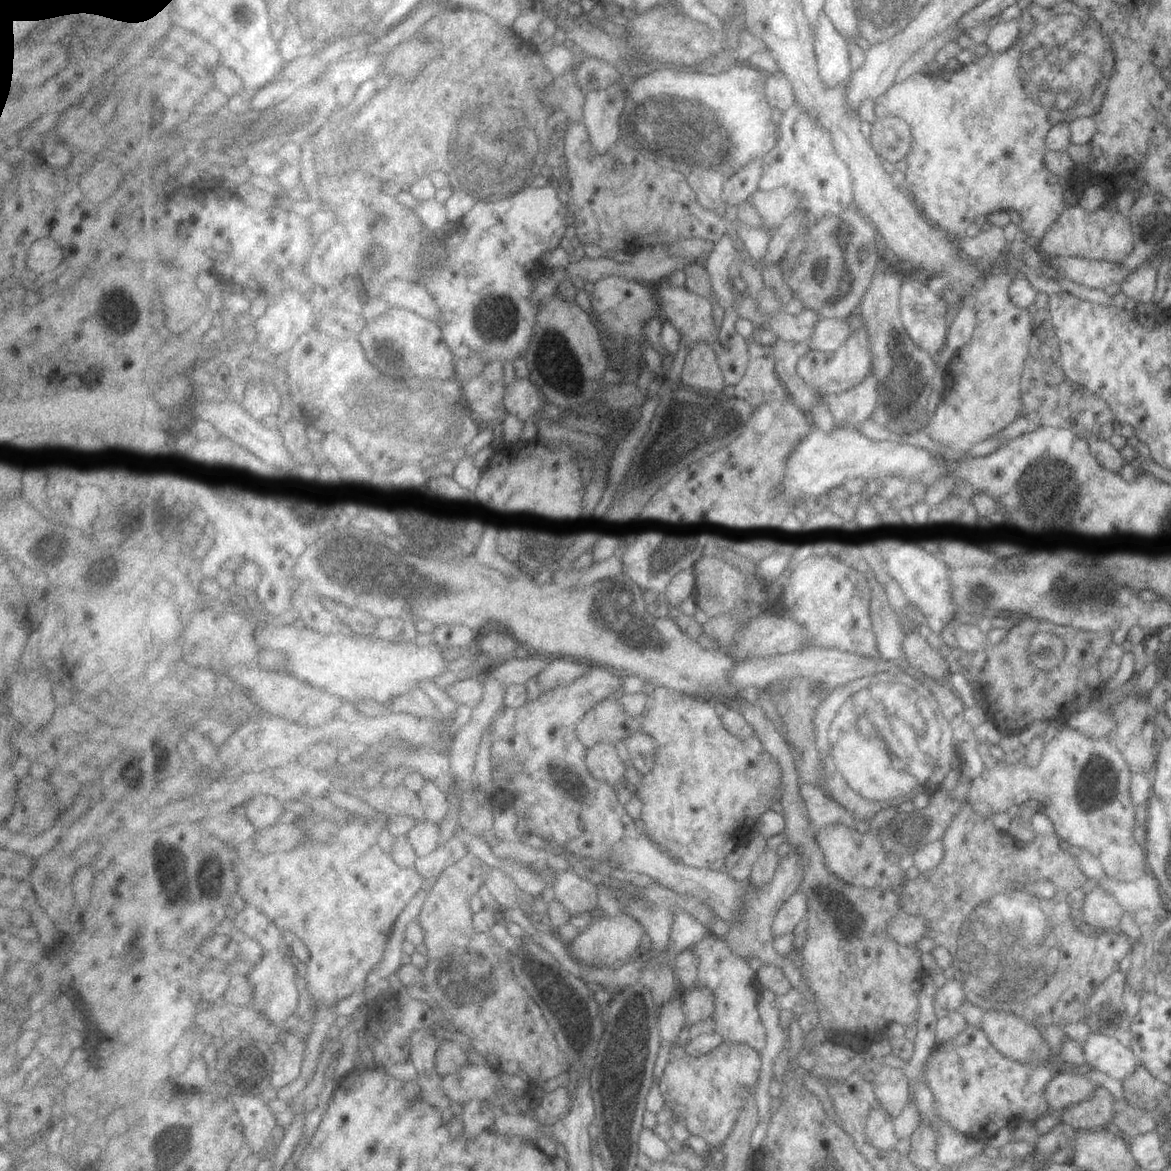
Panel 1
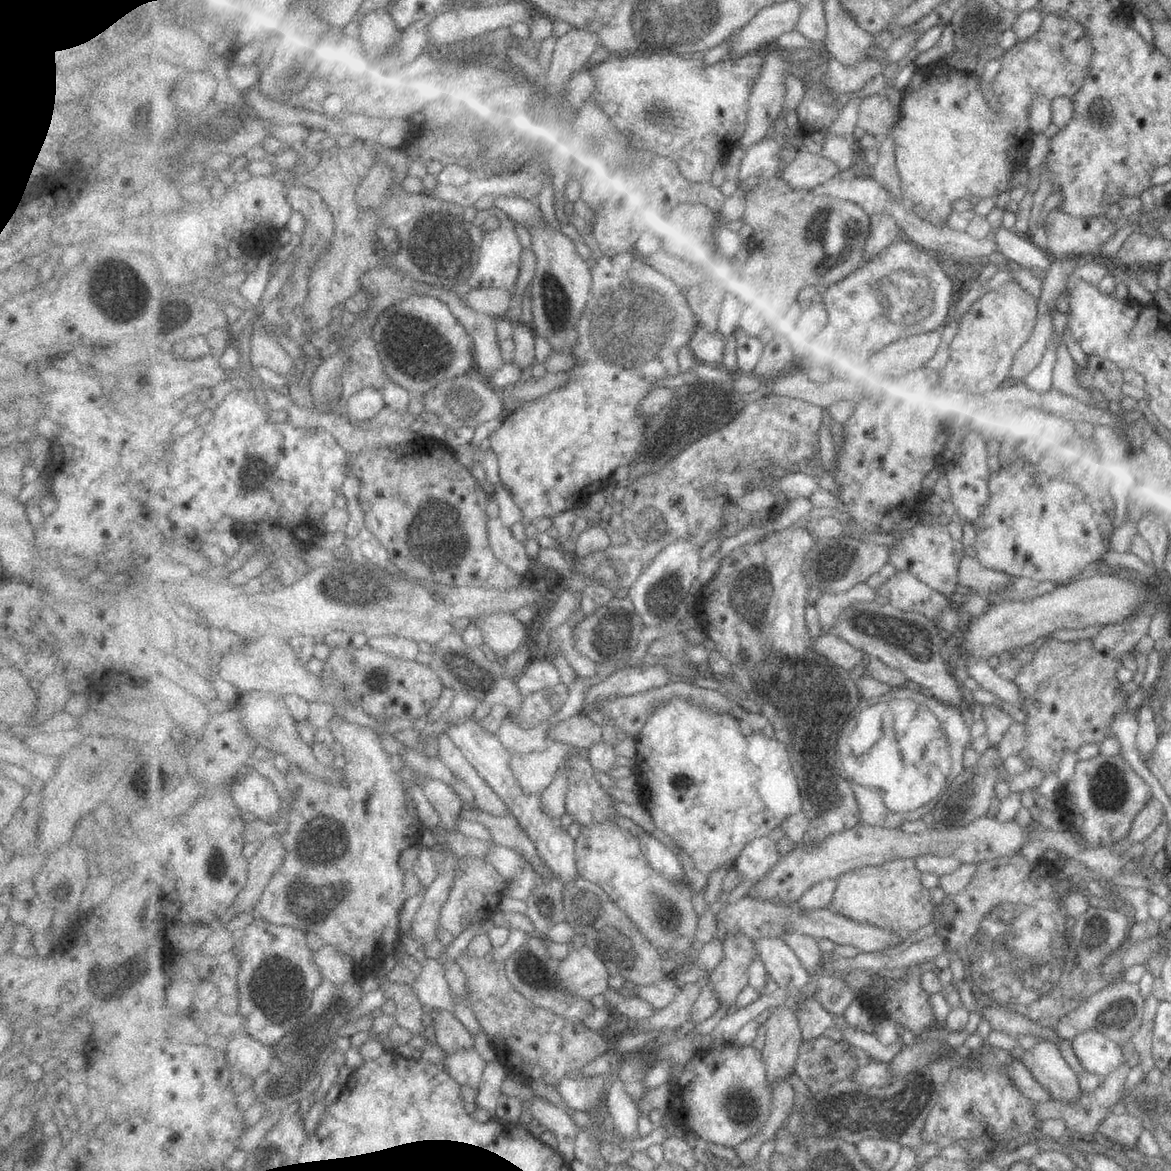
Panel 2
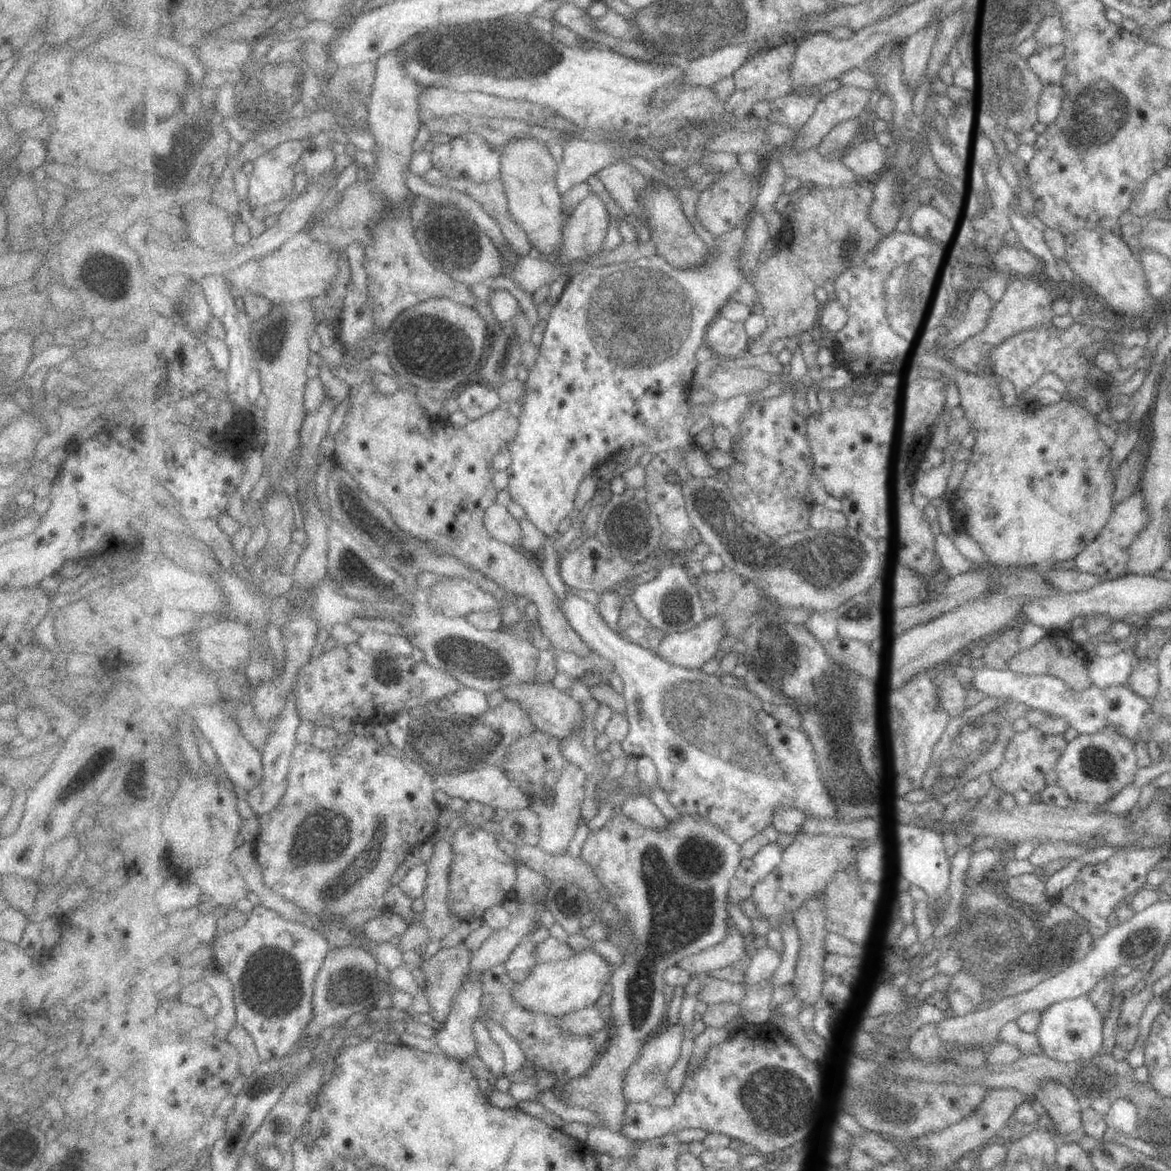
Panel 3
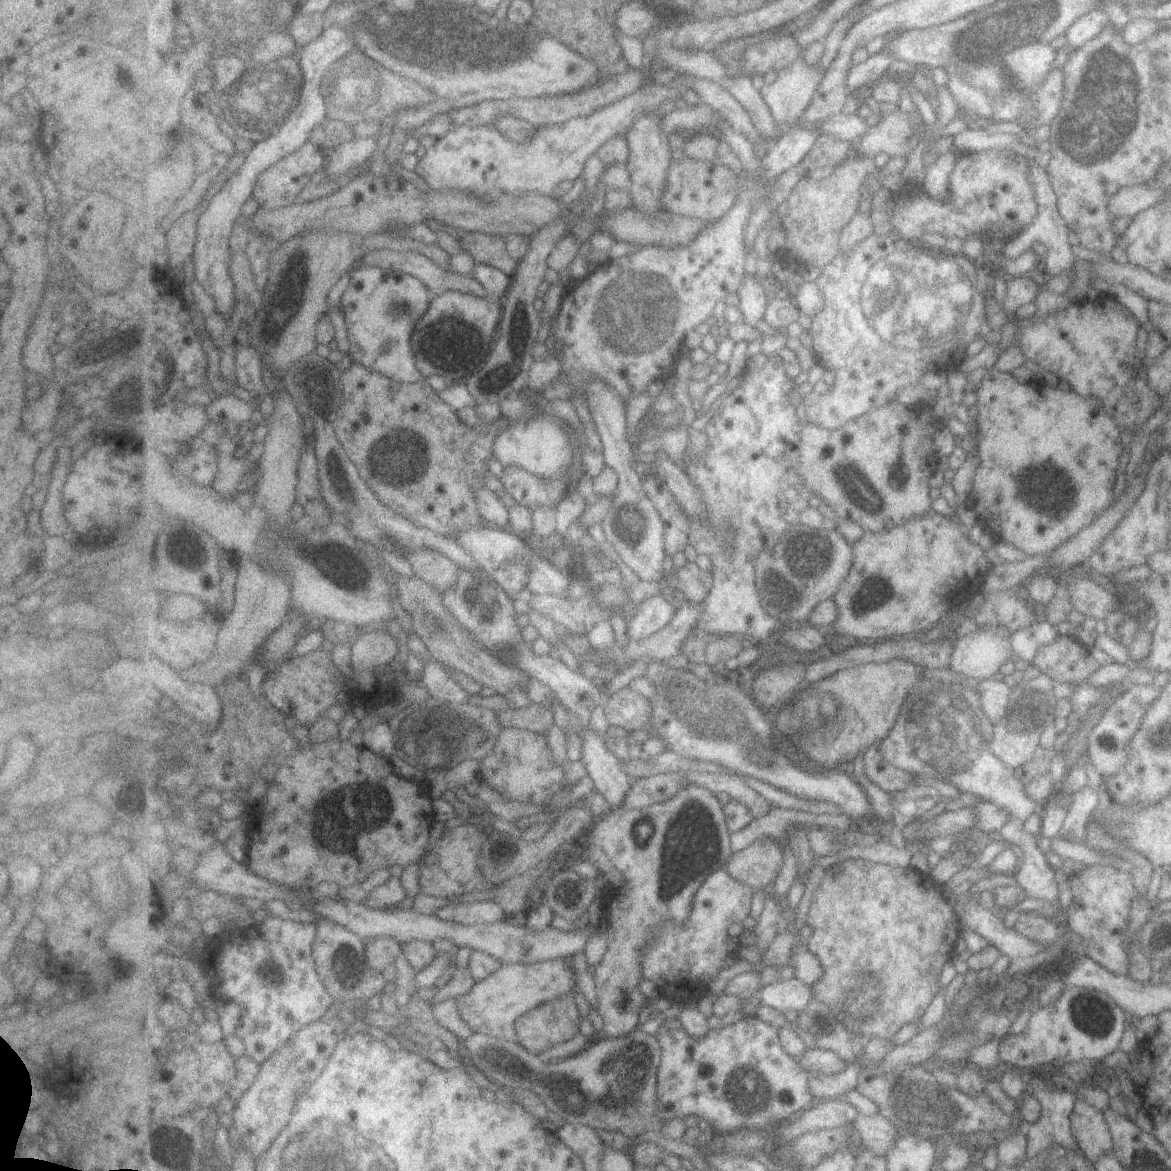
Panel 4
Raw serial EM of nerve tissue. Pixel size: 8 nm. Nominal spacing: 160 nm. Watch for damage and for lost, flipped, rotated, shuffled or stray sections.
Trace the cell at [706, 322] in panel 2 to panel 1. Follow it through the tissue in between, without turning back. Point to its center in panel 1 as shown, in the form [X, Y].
[702, 371]

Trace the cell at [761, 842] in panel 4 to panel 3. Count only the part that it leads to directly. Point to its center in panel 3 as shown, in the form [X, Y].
[809, 865]

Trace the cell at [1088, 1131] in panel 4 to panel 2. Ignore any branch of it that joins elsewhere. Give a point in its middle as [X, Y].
[1044, 1062]

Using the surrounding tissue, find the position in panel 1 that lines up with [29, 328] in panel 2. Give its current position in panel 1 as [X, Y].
[21, 348]

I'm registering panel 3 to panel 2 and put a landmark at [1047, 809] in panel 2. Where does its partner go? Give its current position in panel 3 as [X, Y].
[1021, 803]

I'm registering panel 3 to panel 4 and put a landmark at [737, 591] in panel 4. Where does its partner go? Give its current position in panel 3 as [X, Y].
[750, 593]

